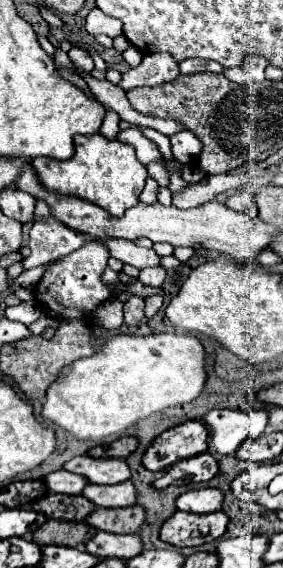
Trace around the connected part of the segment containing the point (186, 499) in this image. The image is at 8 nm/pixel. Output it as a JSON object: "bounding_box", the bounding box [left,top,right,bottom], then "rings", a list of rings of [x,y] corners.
{"bounding_box":[176,489,222,513],"rings":[[[192,489],[182,493],[176,499],[176,509],[178,511],[188,511],[188,513],[214,513],[222,509],[222,491],[220,489]]]}

